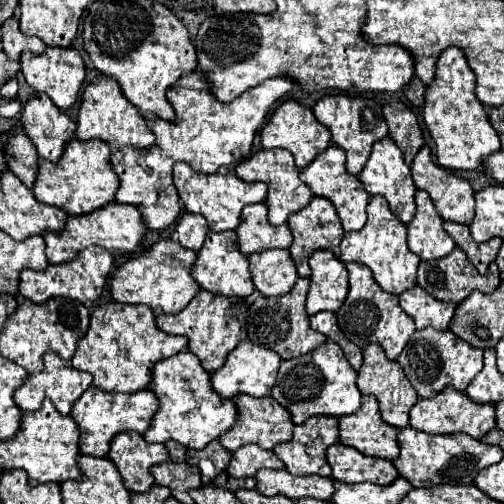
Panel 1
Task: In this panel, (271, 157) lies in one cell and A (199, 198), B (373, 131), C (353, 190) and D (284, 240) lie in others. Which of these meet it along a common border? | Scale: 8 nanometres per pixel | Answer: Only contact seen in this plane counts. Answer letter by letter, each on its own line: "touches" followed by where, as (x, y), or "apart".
A: touches (254, 181)
B: apart
C: touches (305, 183)
D: touches (268, 219)

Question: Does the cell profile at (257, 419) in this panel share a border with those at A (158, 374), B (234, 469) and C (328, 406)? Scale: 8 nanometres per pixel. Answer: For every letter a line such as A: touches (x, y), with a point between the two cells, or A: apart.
A: touches (234, 421)
B: touches (249, 444)
C: touches (283, 409)

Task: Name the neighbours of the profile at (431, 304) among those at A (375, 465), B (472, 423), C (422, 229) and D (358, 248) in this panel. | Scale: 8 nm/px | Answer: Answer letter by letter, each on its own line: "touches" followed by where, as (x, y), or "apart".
A: apart
B: apart
C: apart
D: touches (406, 289)

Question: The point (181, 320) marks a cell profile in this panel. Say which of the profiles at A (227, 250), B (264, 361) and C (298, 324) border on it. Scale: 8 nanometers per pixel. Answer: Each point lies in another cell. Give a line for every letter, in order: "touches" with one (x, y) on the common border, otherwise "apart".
A: touches (221, 294)
B: touches (226, 356)
C: touches (248, 321)

